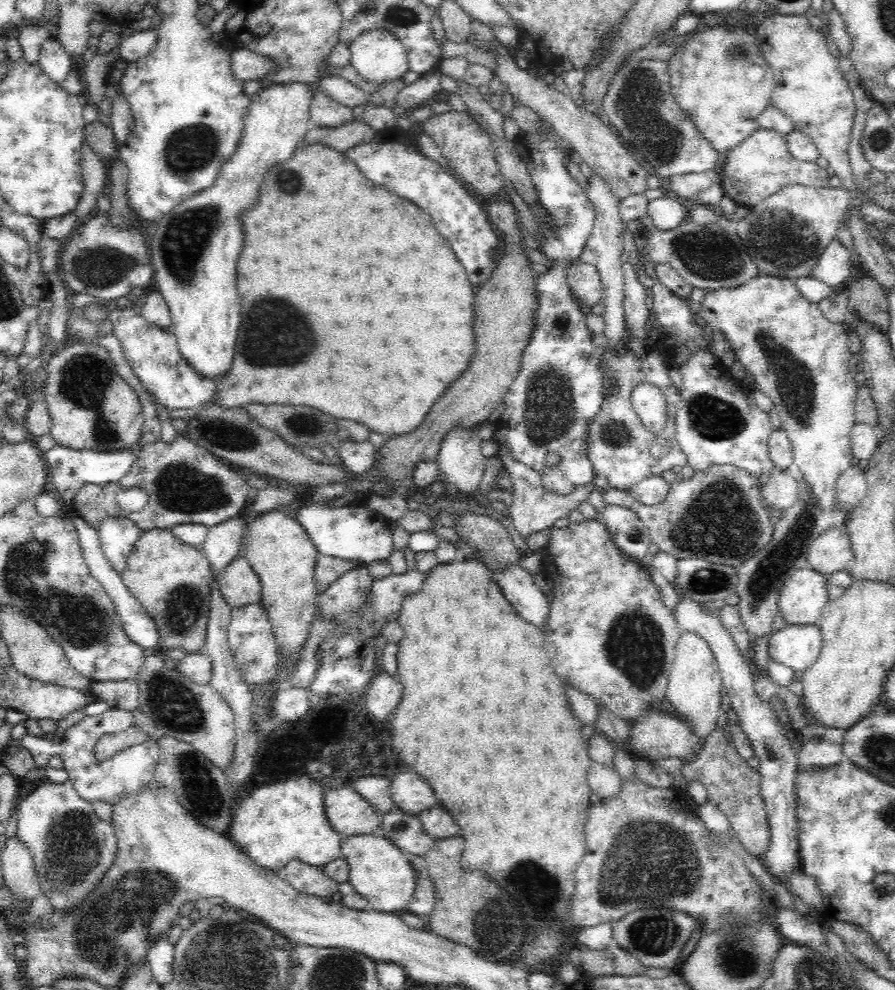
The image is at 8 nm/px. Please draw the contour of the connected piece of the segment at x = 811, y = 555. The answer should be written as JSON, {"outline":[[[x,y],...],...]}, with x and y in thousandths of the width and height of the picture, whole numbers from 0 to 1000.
{"outline":[[[925,533],[918,537],[905,552],[903,558],[903,574],[909,574],[918,582],[927,582],[932,578],[947,576],[954,568],[952,547],[947,537],[939,537],[934,533]]]}

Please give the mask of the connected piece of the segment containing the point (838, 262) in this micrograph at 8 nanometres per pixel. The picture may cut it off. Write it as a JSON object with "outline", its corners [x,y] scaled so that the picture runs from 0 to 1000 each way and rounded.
{"outline":[[[934,238],[921,251],[921,255],[918,255],[918,259],[907,275],[907,281],[923,285],[925,289],[930,289],[934,293],[947,283],[950,273],[952,273],[952,255]]]}

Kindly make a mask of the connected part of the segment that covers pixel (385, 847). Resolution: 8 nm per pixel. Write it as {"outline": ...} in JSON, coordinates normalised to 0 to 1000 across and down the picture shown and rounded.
{"outline":[[[396,844],[382,851],[382,867],[387,867],[391,877],[389,891],[404,907],[411,909],[411,919],[429,923],[449,923],[456,921],[463,901],[467,899],[467,883],[456,869],[456,863],[449,857],[442,857],[436,848],[427,844]]]}

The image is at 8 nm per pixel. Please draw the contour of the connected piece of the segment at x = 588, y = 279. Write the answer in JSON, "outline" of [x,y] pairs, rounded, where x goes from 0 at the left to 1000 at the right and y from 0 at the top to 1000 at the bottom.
{"outline":[[[661,267],[635,269],[632,283],[637,287],[637,293],[639,293],[641,301],[646,303],[646,307],[653,313],[659,315],[661,309],[673,307],[675,289],[673,289],[673,283],[670,283],[670,277],[668,277],[666,269],[661,269]]]}

